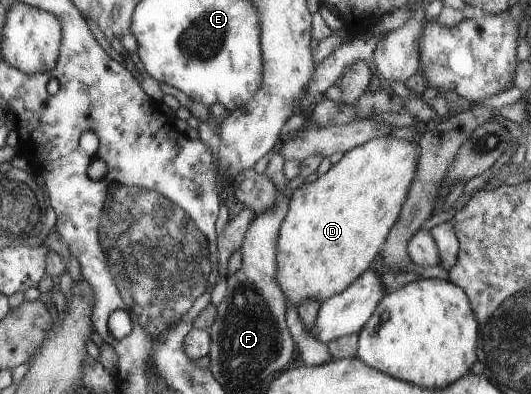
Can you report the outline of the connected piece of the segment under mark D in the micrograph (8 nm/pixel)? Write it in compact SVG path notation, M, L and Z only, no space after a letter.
M391 136L373 138L366 141L363 145L358 145L350 149L343 155L343 158L338 163L333 164L329 170L325 174L319 176L316 181L310 184L303 184L292 193L290 211L287 212L286 219L283 220L282 223L281 232L278 235L278 269L277 273L275 273L275 277L277 277L277 281L283 290L283 295L287 295L287 307L289 307L289 305L299 307L299 305L305 303L307 299L315 299L315 301L323 303L323 301L329 300L330 297L345 291L345 289L349 288L359 276L365 273L367 269L371 268L373 261L381 256L380 252L386 243L387 236L402 213L403 205L406 203L410 193L411 183L413 183L415 178L418 161L419 146L413 141L397 139L397 137Z

